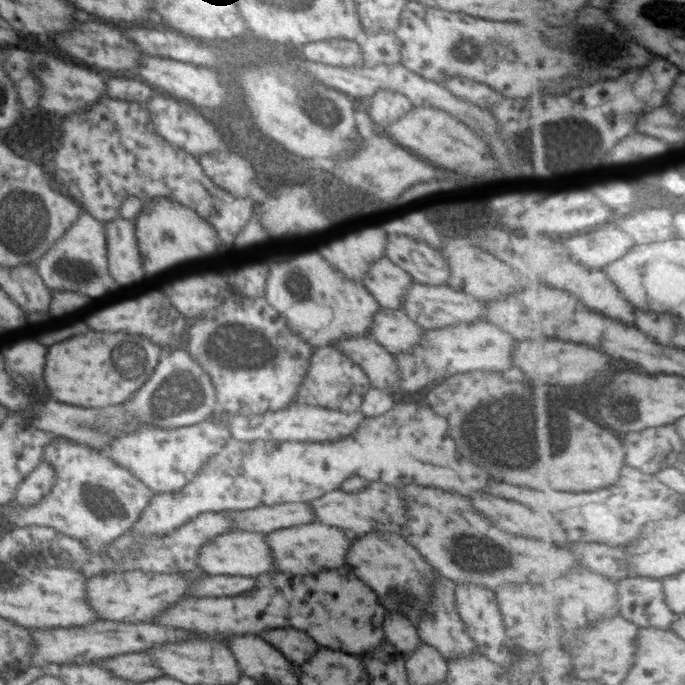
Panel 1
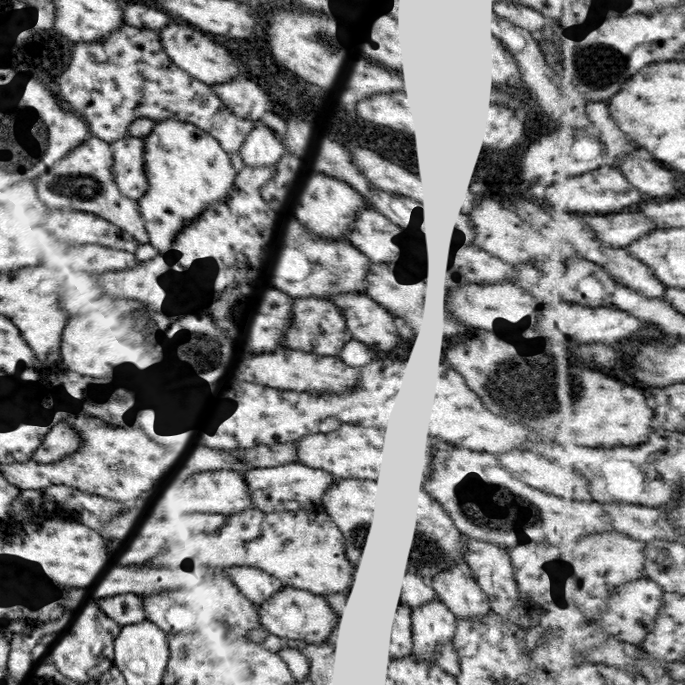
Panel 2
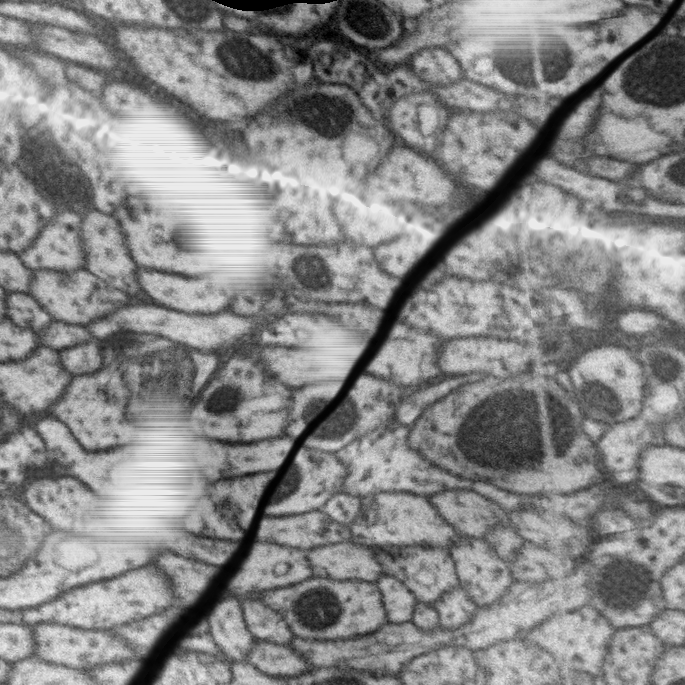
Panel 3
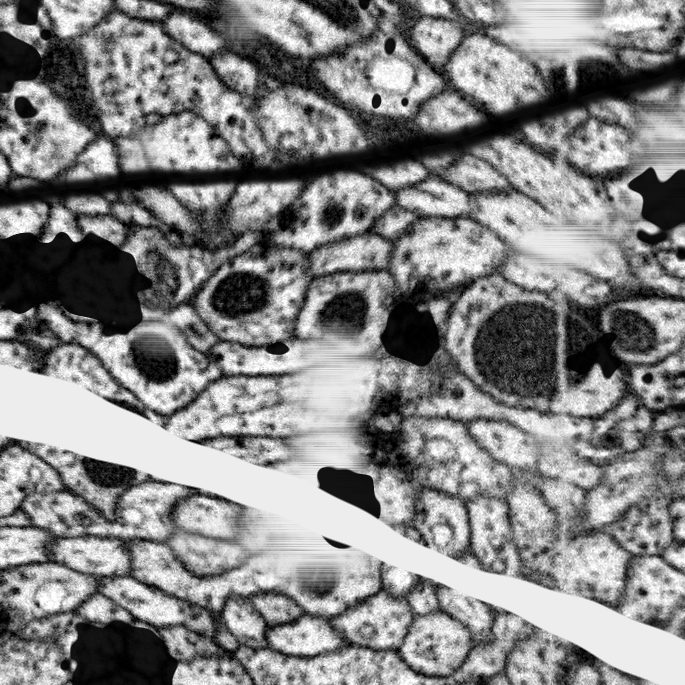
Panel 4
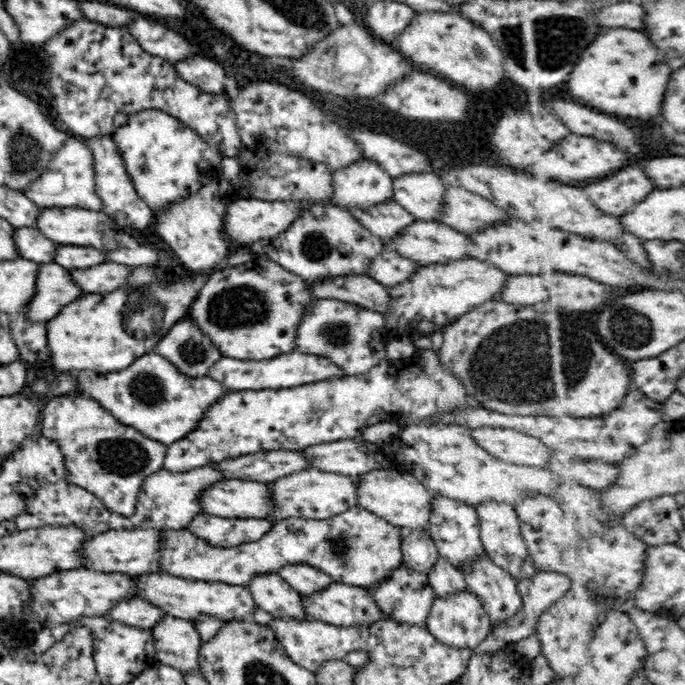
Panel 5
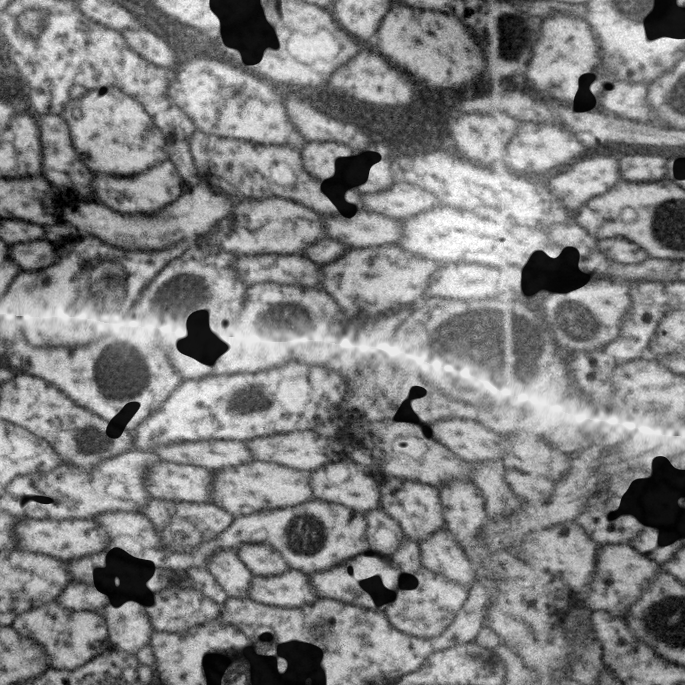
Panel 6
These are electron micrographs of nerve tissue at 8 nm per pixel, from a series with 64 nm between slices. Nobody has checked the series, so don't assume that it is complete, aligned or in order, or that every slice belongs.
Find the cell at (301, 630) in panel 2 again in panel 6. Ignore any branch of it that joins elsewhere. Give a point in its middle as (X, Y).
(291, 590)

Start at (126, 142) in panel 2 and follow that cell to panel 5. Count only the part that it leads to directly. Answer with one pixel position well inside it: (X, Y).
(118, 200)

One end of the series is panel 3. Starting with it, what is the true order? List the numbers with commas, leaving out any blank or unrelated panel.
3, 6, 4, 5, 1, 2

